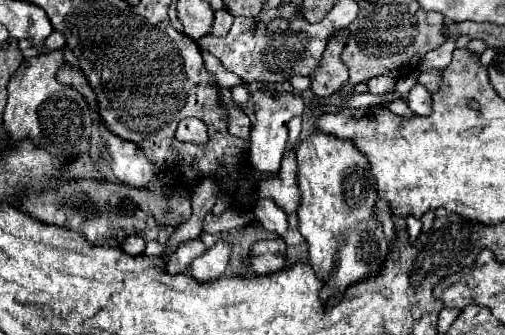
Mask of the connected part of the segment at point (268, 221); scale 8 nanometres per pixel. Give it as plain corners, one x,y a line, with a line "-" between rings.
258,200
254,204
254,214
268,232
276,236
284,236
288,232
288,216
272,200

